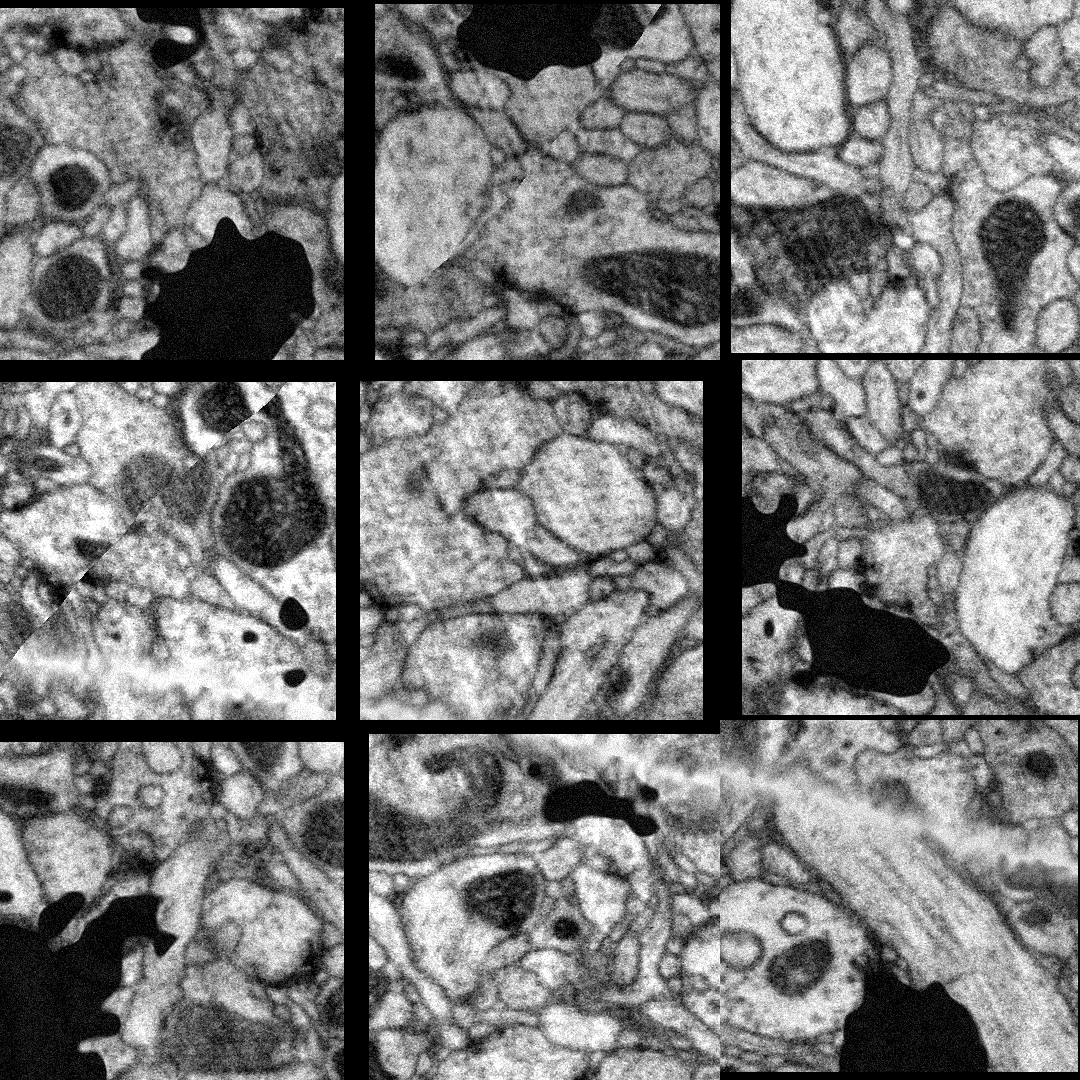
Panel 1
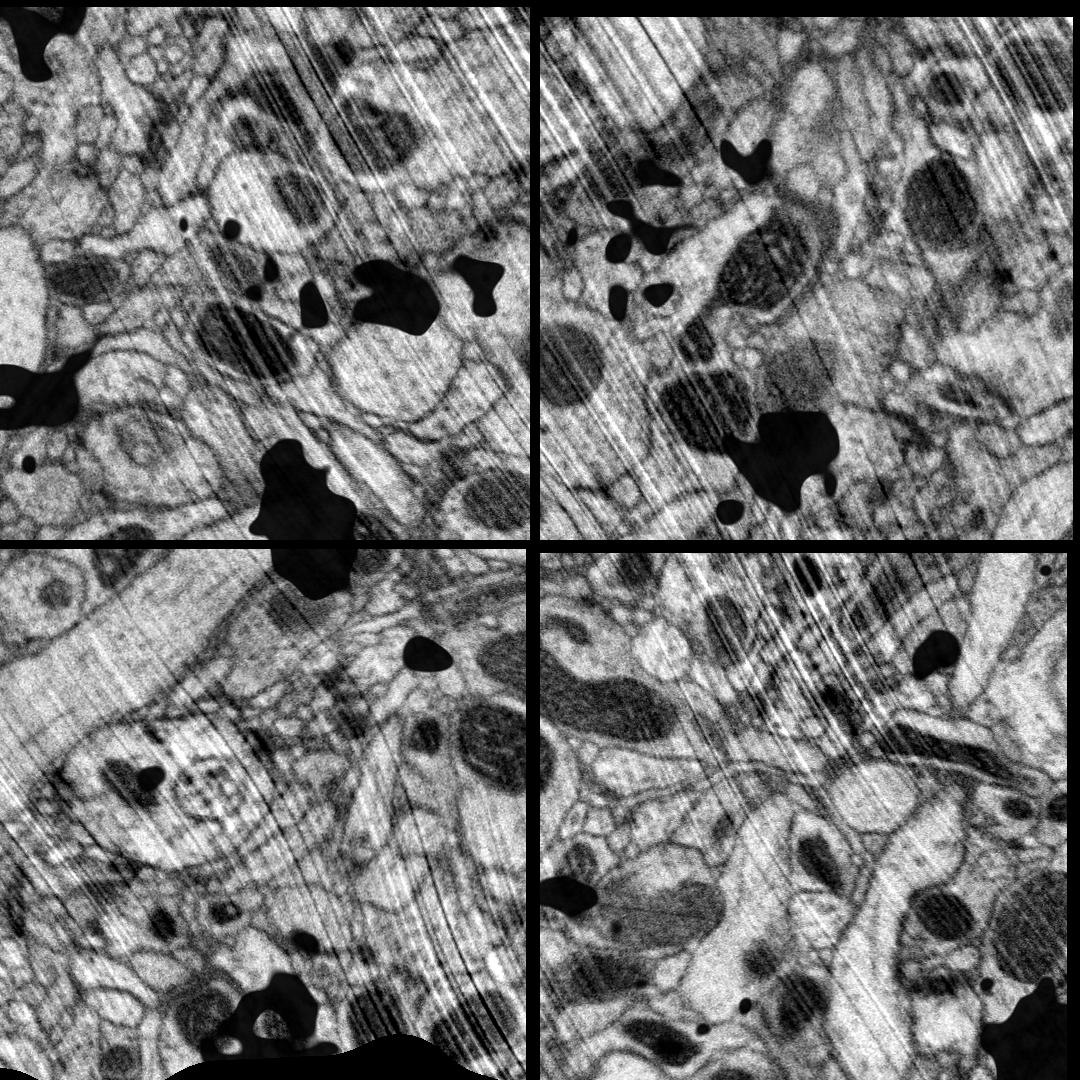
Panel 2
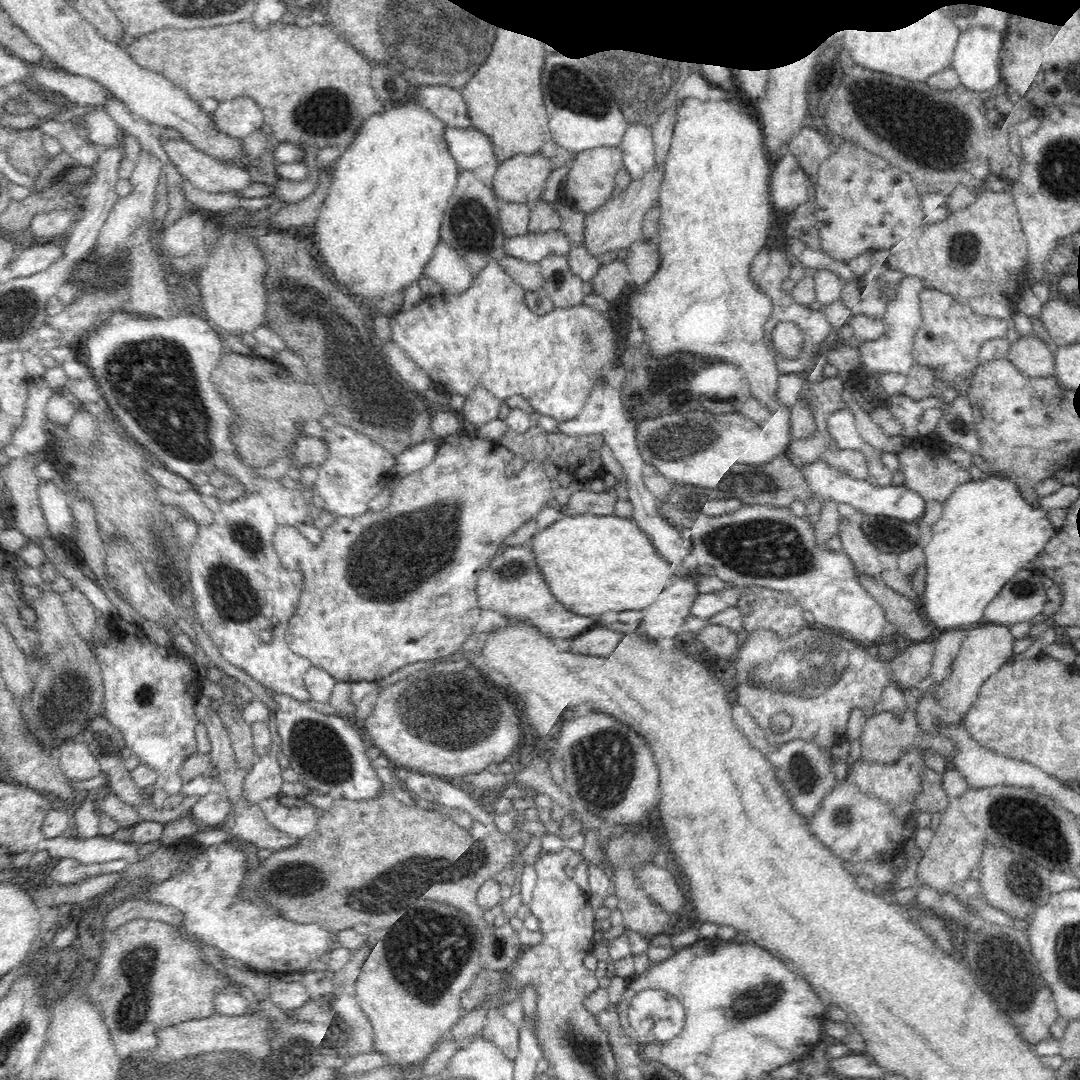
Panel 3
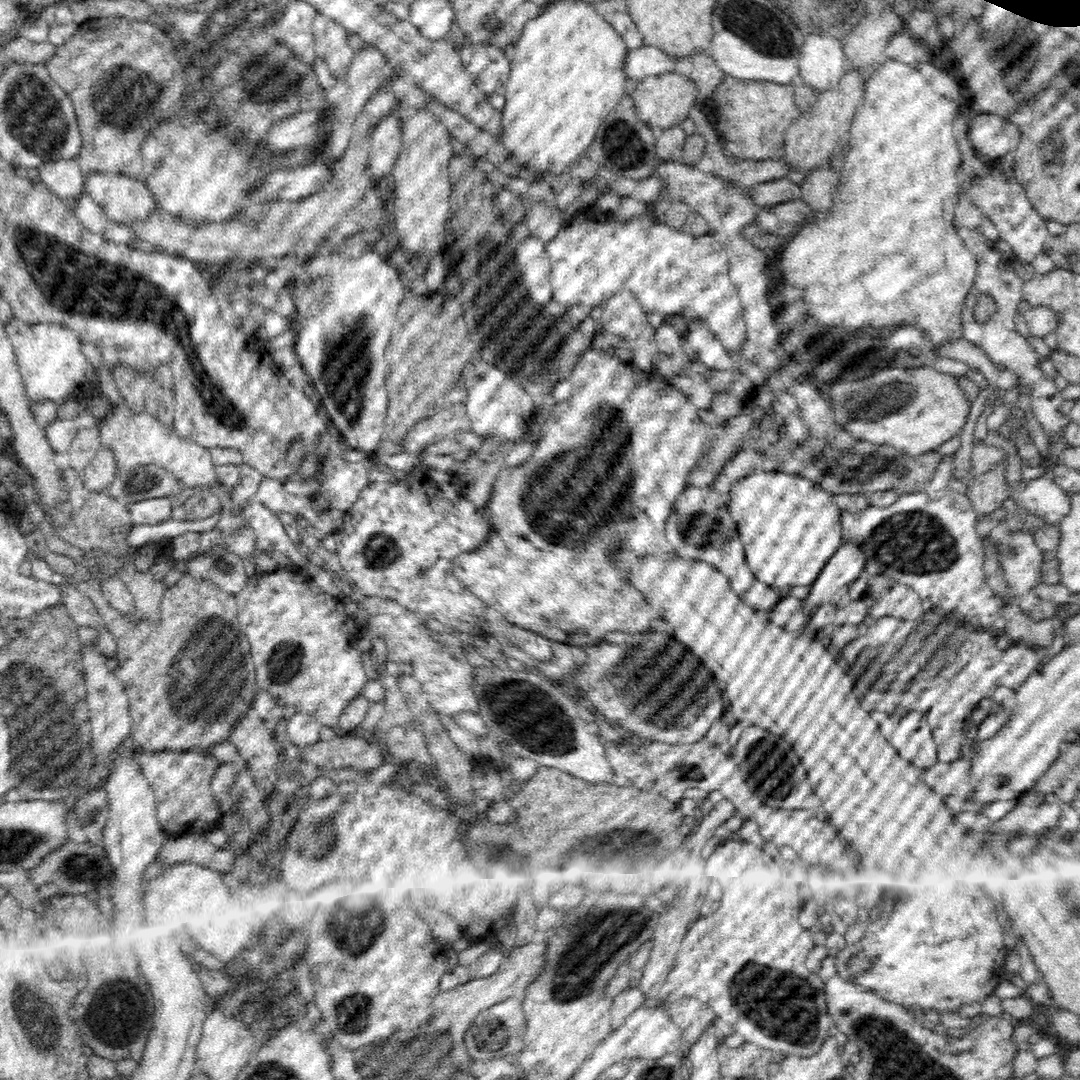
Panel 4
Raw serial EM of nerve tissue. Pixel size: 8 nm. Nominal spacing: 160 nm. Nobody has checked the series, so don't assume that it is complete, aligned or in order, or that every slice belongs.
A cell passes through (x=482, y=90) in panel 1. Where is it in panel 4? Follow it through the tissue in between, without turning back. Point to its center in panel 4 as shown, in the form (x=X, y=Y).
(x=651, y=61)

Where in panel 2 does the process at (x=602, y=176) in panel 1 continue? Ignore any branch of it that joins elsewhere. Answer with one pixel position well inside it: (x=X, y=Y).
(x=447, y=31)

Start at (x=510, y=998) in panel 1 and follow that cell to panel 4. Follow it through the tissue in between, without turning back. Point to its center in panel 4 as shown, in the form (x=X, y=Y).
(x=694, y=1016)

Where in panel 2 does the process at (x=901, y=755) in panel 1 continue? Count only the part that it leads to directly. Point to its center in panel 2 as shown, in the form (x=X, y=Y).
(x=32, y=598)

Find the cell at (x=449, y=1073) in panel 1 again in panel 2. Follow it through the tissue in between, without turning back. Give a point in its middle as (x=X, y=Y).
(x=426, y=935)

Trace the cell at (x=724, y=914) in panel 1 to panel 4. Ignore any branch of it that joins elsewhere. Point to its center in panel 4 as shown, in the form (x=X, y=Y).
(x=935, y=946)

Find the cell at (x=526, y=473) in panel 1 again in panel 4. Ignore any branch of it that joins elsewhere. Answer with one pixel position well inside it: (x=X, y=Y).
(x=787, y=531)

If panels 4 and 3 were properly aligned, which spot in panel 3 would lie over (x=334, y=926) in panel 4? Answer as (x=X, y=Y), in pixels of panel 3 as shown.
(x=110, y=948)

